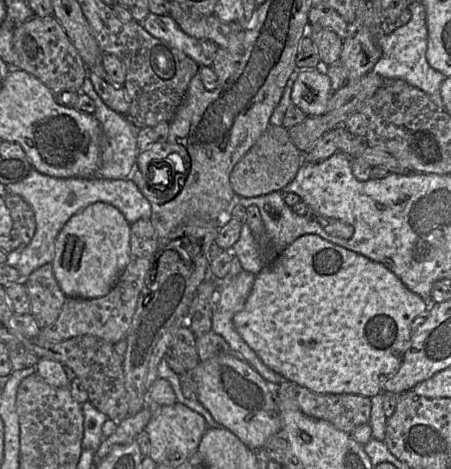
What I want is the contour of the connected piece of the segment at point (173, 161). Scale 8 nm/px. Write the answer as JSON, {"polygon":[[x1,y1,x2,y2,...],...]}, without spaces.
{"polygon":[[155,142,137,156,136,167,146,178,153,173,153,167,166,164,171,171,171,177,176,181,185,180,190,171,190,159,186,149,177,143]]}

